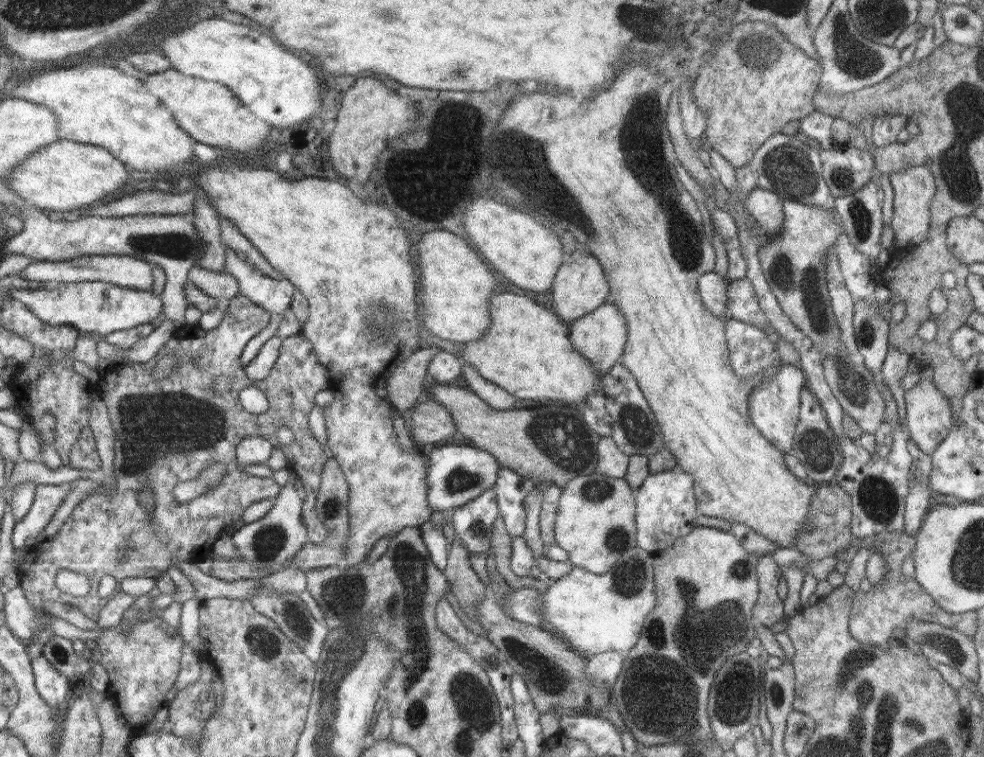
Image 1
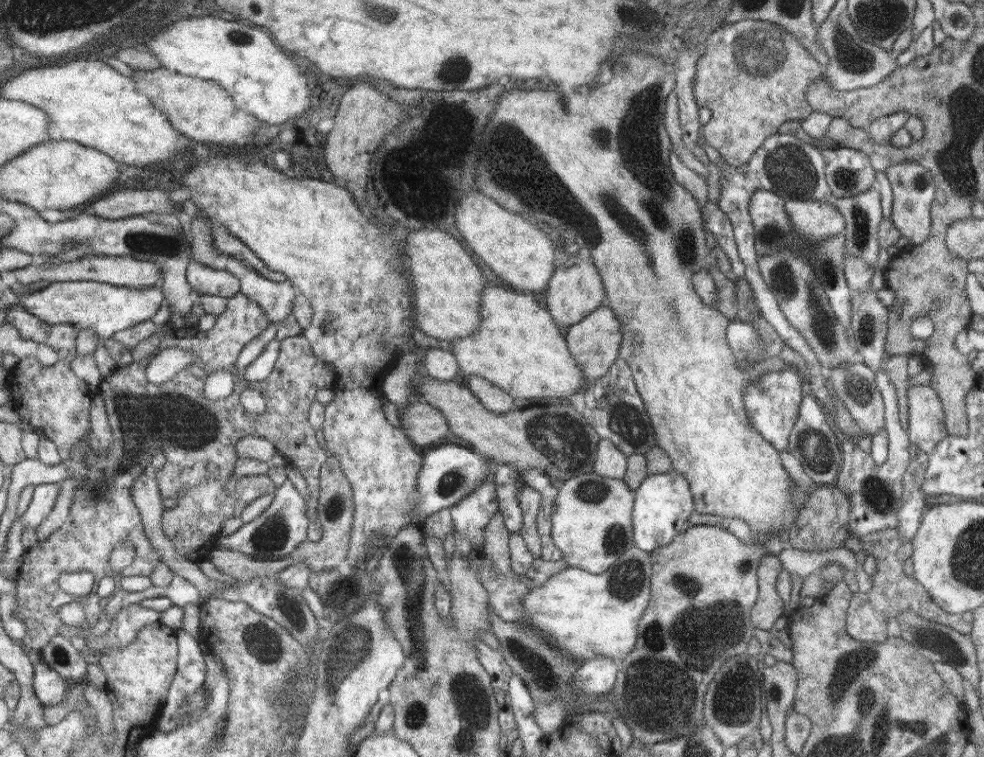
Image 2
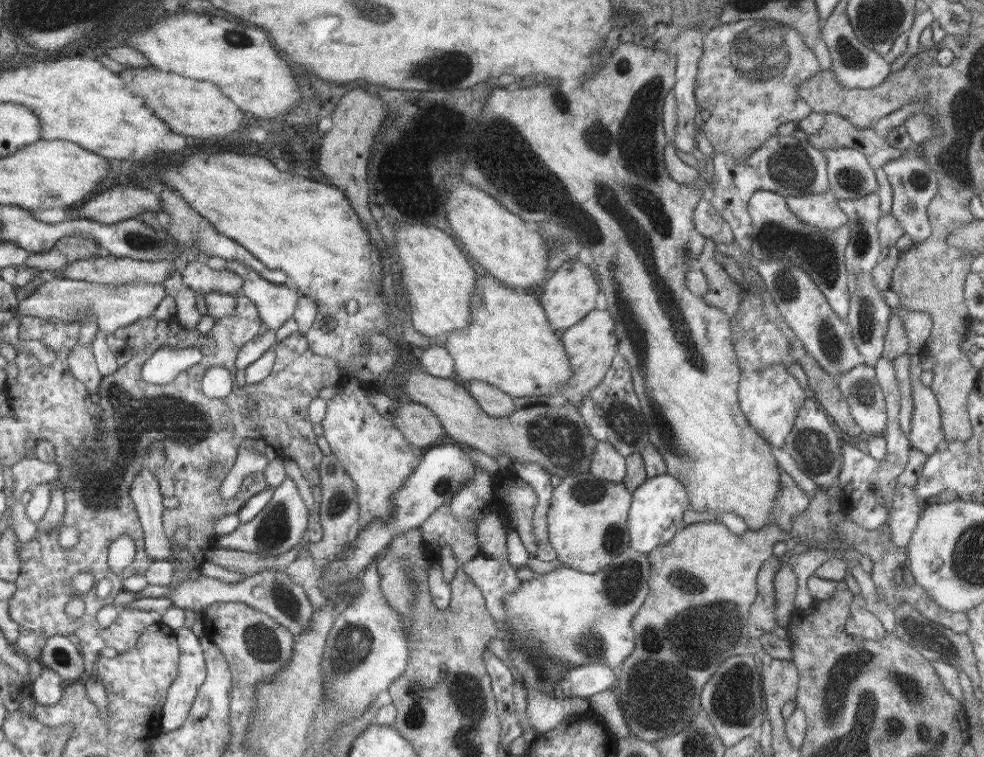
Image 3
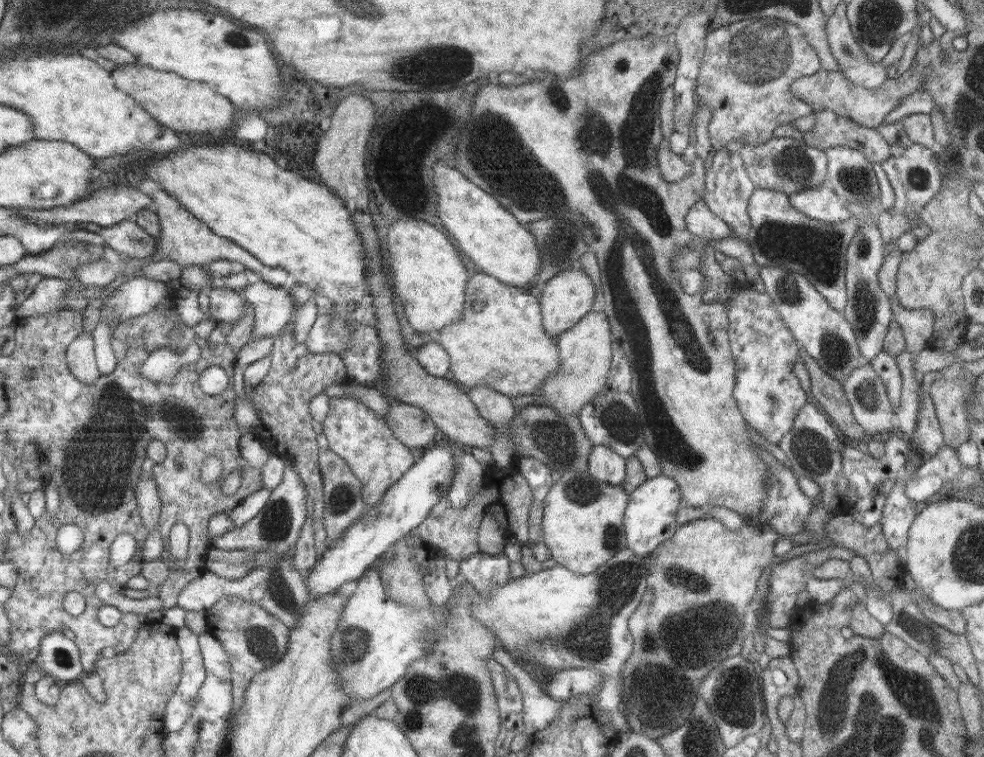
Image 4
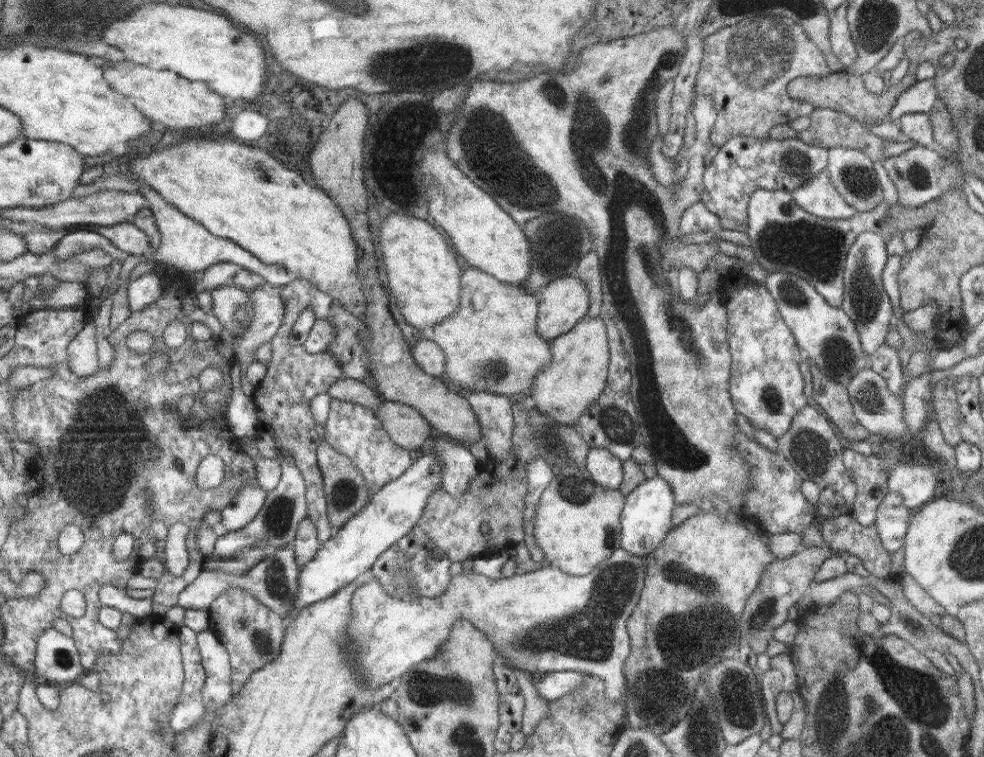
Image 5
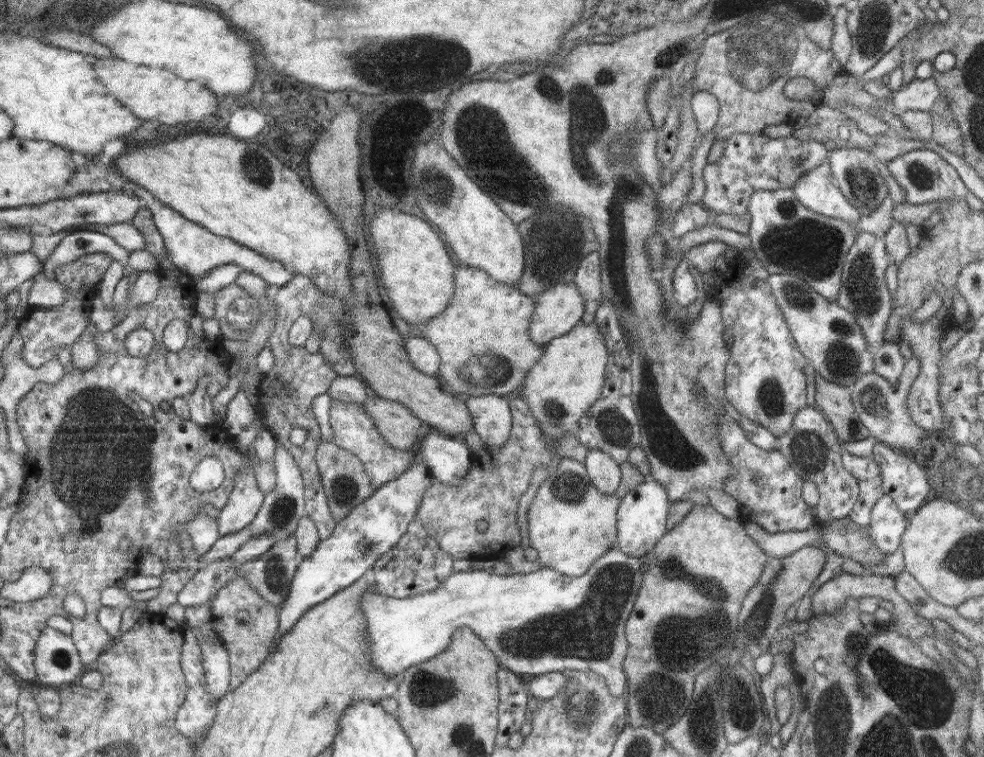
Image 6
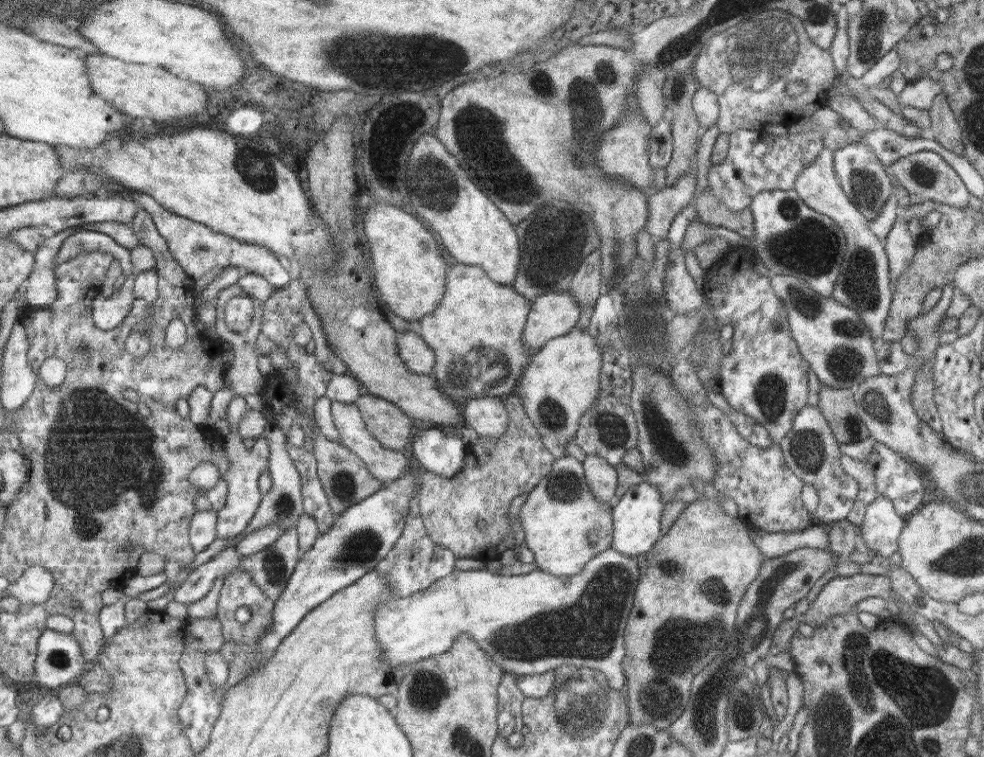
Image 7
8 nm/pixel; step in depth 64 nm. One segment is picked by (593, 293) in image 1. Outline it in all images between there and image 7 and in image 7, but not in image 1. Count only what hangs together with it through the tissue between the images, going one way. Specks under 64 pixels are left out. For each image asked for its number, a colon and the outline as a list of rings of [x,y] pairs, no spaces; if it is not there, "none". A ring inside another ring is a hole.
2: [[[573,254],[551,276],[545,302],[547,302],[547,310],[551,312],[553,320],[565,330],[565,328],[577,324],[579,320],[583,320],[593,310],[601,308],[605,298],[607,298],[607,290],[603,288],[603,280],[601,280],[601,274],[597,272],[597,266],[593,262],[581,260],[579,254]]]
3: [[[577,260],[563,262],[543,284],[539,290],[541,308],[545,308],[545,316],[549,324],[561,334],[563,330],[571,328],[573,324],[579,324],[591,310],[601,308],[601,282],[595,276],[595,270],[587,264],[581,264]]]
4: [[[581,266],[549,278],[535,292],[537,292],[537,298],[541,302],[543,328],[551,336],[559,336],[561,332],[567,332],[569,328],[573,328],[579,320],[583,320],[583,316],[587,316],[595,308],[595,298],[597,298],[595,284],[593,284],[591,276],[581,270]]]
5: [[[577,274],[555,278],[545,288],[539,288],[537,300],[537,336],[543,336],[545,340],[553,340],[575,328],[575,324],[583,320],[591,308],[589,288]]]
6: [[[559,282],[535,296],[535,312],[529,324],[529,336],[547,346],[553,338],[571,332],[587,312],[585,298],[575,282]]]
7: [[[547,292],[531,300],[531,312],[521,336],[529,354],[535,354],[549,340],[571,332],[581,318],[579,300],[567,292]]]

